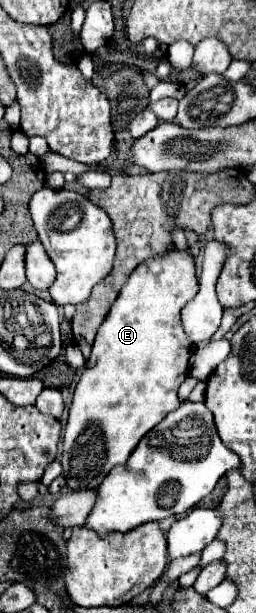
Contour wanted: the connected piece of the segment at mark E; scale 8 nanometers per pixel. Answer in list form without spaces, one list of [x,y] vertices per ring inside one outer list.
[[[178,249],[144,261],[124,283],[118,299],[114,301],[110,313],[100,325],[100,331],[96,333],[92,355],[76,385],[68,411],[60,459],[66,487],[74,491],[96,489],[112,467],[126,463],[132,449],[136,449],[138,441],[152,427],[156,427],[170,411],[180,407],[178,387],[186,379],[188,357],[192,349],[192,343],[186,339],[180,323],[180,311],[196,295],[196,291],[198,279],[194,257],[190,253],[178,253]]]

